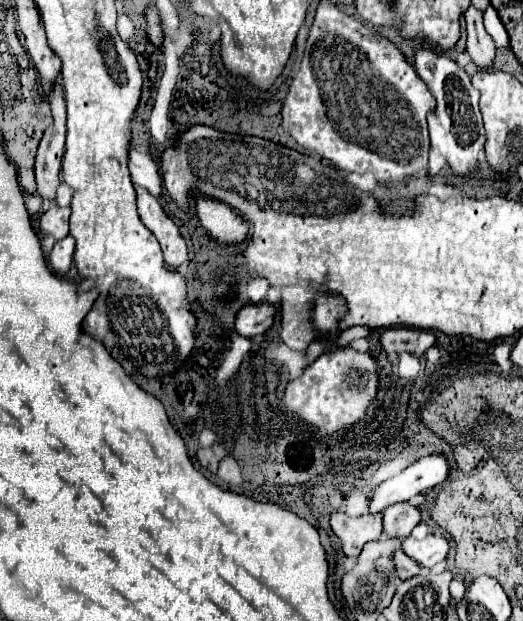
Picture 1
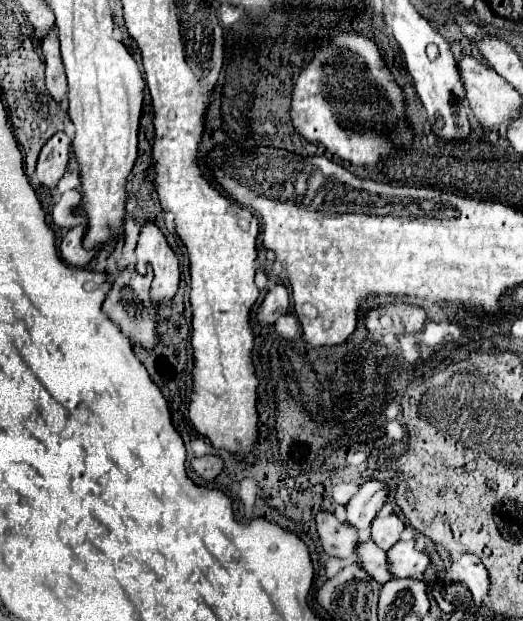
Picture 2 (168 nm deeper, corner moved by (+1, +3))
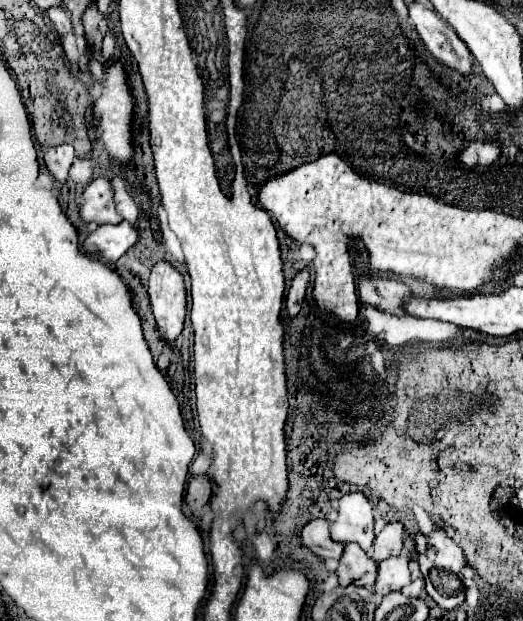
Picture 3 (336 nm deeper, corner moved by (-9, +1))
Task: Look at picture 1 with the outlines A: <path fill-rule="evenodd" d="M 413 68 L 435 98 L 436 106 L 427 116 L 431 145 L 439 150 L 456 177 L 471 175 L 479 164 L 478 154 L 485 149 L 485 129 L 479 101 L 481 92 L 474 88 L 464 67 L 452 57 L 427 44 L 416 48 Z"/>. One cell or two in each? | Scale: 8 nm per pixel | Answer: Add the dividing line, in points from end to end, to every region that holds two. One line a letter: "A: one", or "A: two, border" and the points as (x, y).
A: one

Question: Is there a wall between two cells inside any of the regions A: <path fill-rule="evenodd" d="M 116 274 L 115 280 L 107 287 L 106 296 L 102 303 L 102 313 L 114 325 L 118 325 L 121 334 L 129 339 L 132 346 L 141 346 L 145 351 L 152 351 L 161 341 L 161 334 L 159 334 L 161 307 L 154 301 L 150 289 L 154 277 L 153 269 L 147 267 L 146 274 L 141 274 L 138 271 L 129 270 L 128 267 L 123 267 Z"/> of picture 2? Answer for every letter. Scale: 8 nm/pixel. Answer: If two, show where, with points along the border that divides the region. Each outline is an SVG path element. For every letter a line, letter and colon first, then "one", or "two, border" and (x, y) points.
A: one

